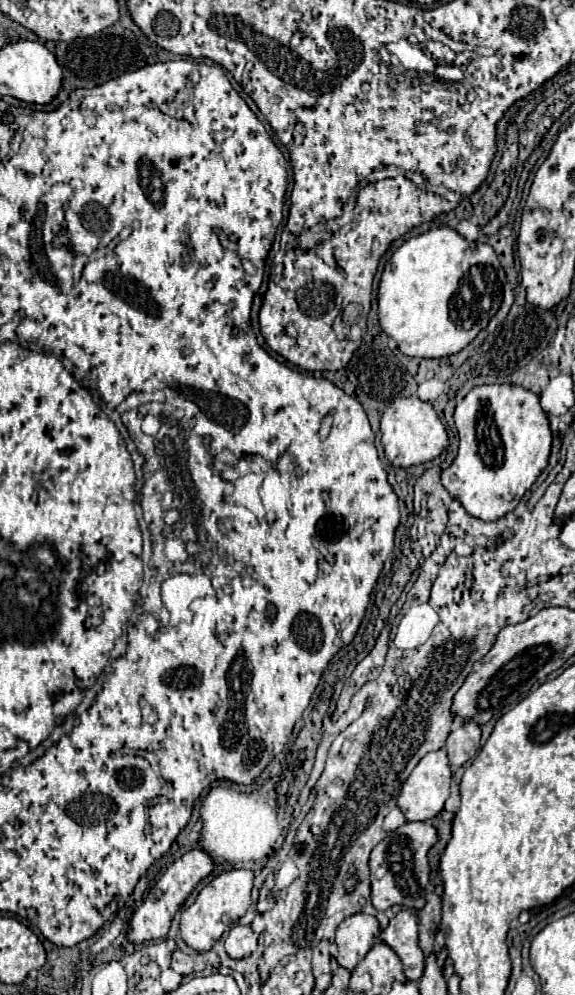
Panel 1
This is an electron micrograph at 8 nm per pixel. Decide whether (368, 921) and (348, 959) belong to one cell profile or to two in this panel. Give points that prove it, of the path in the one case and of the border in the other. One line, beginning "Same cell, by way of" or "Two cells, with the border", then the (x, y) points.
Same cell, by way of (354, 935)

